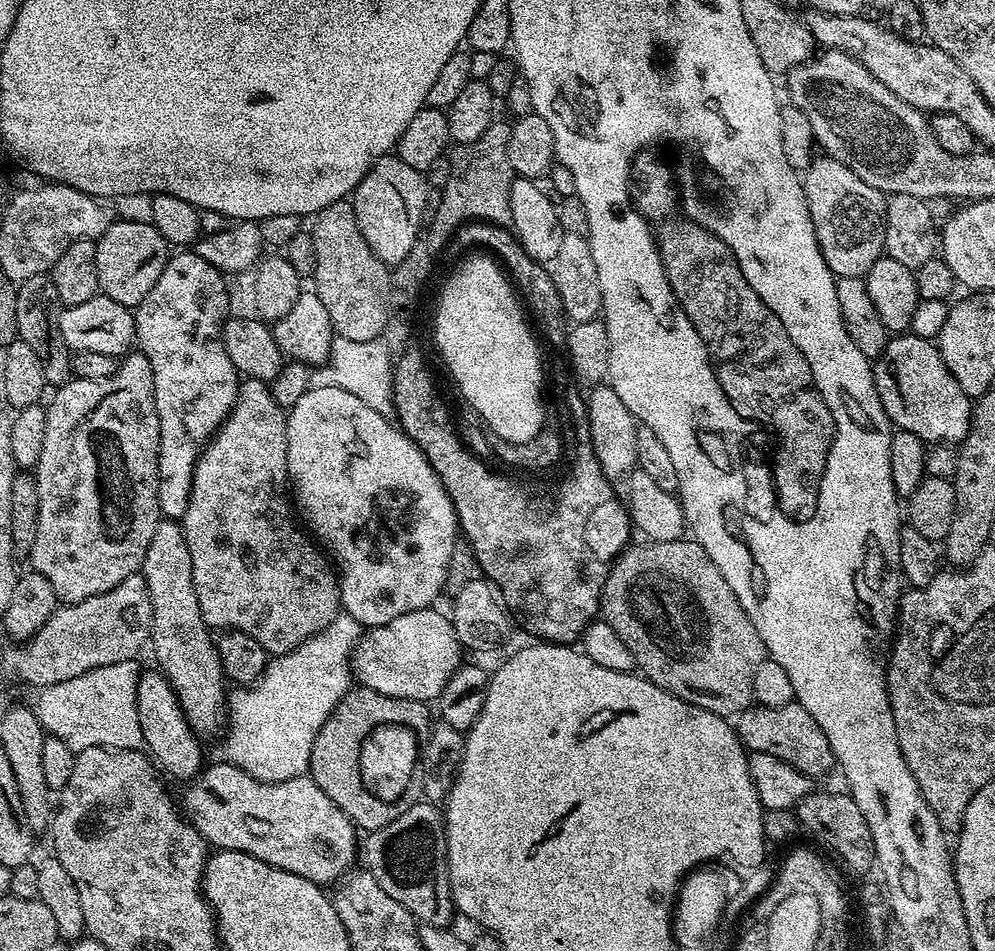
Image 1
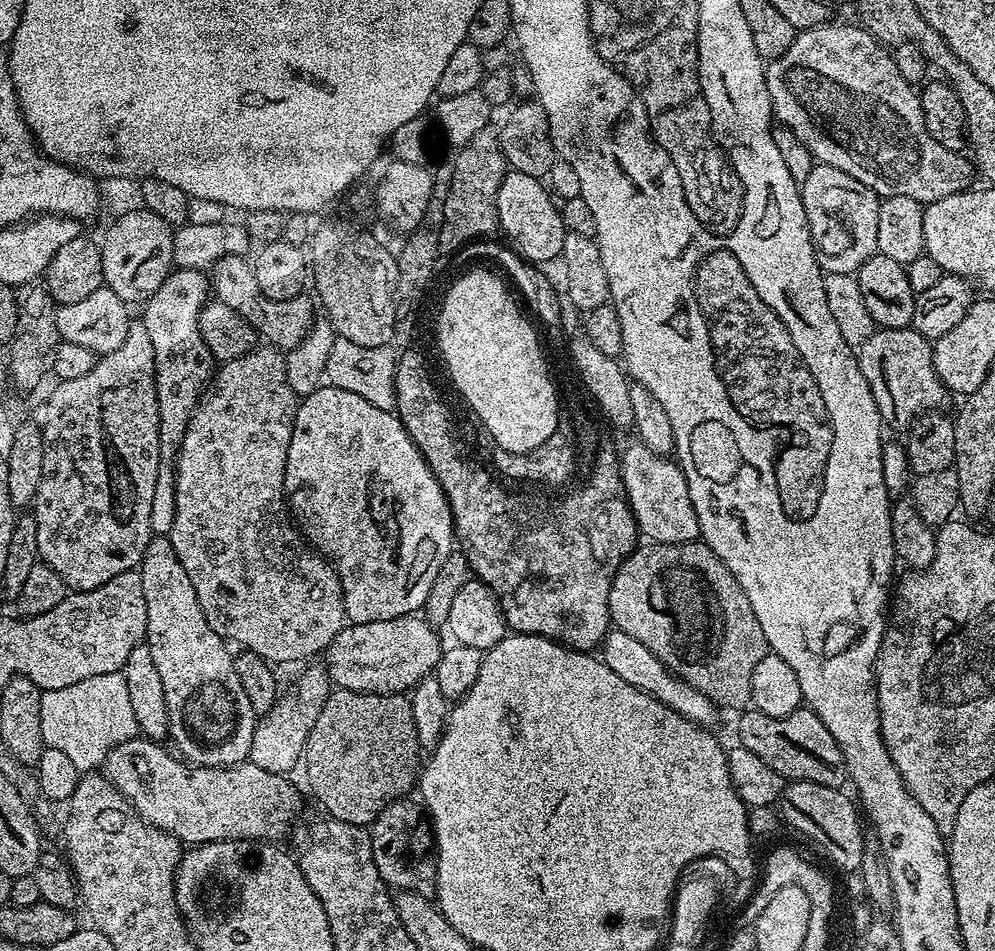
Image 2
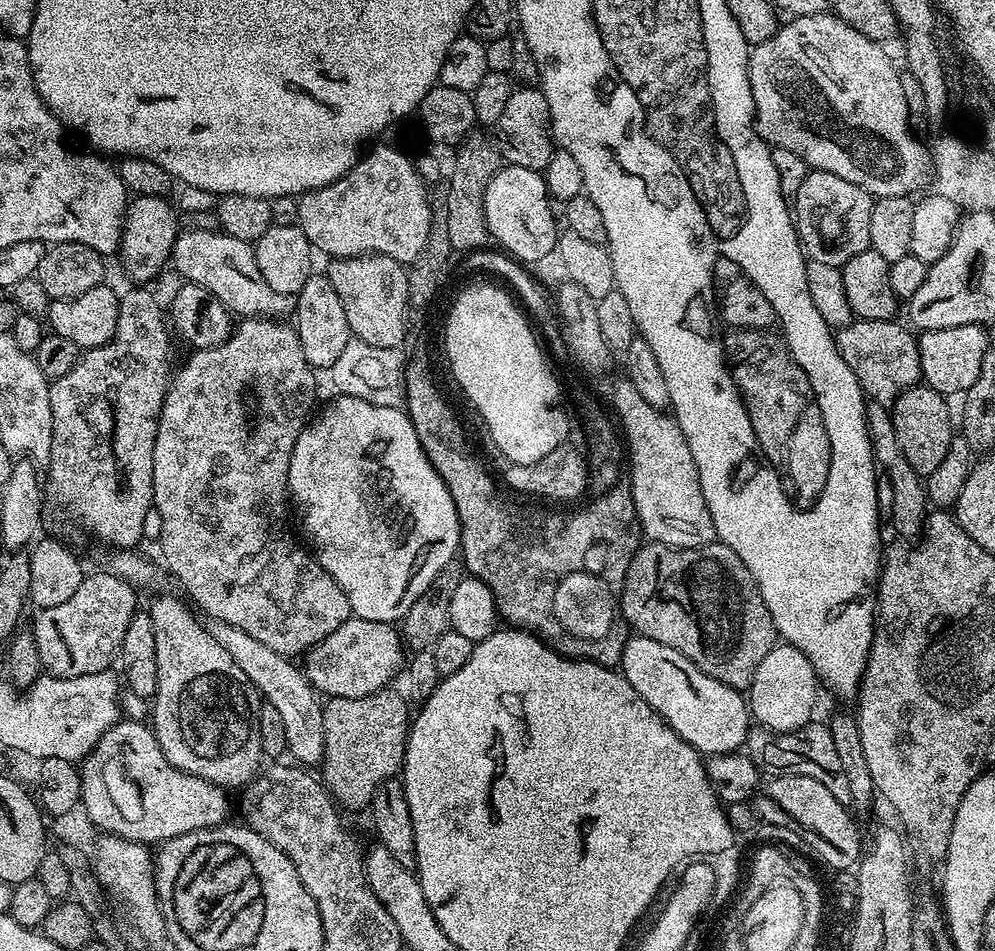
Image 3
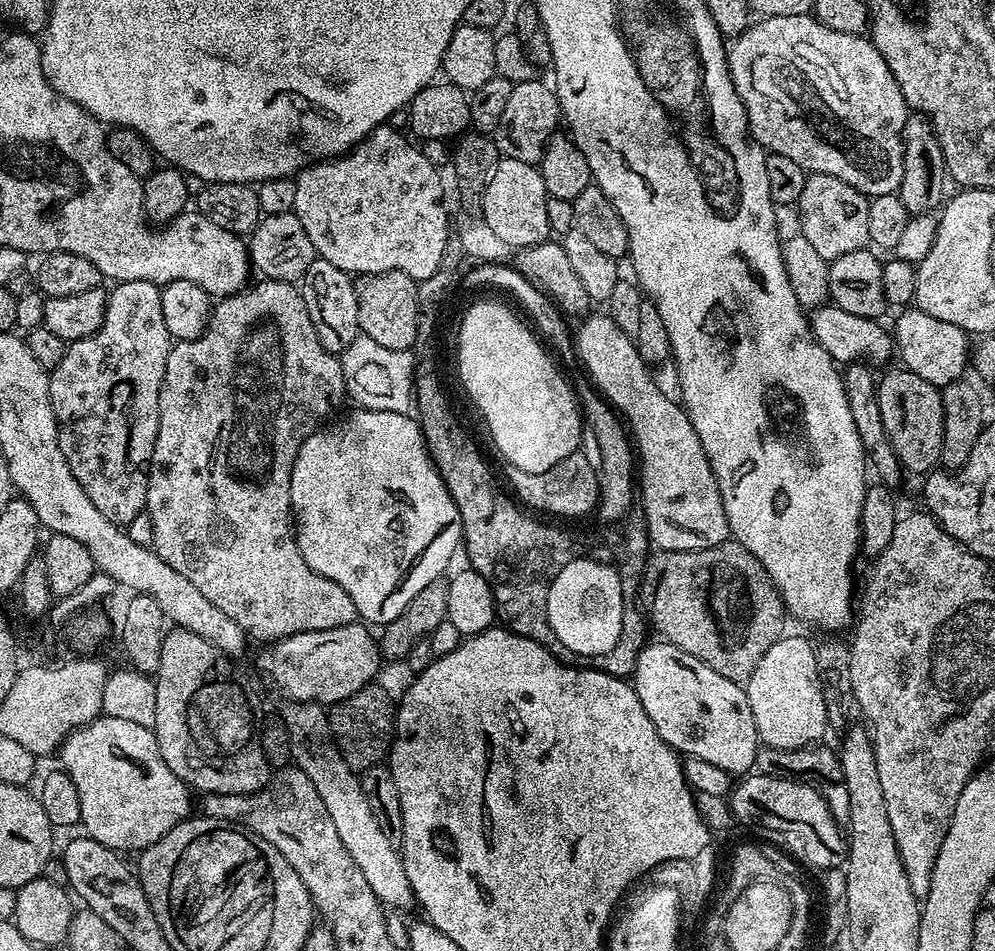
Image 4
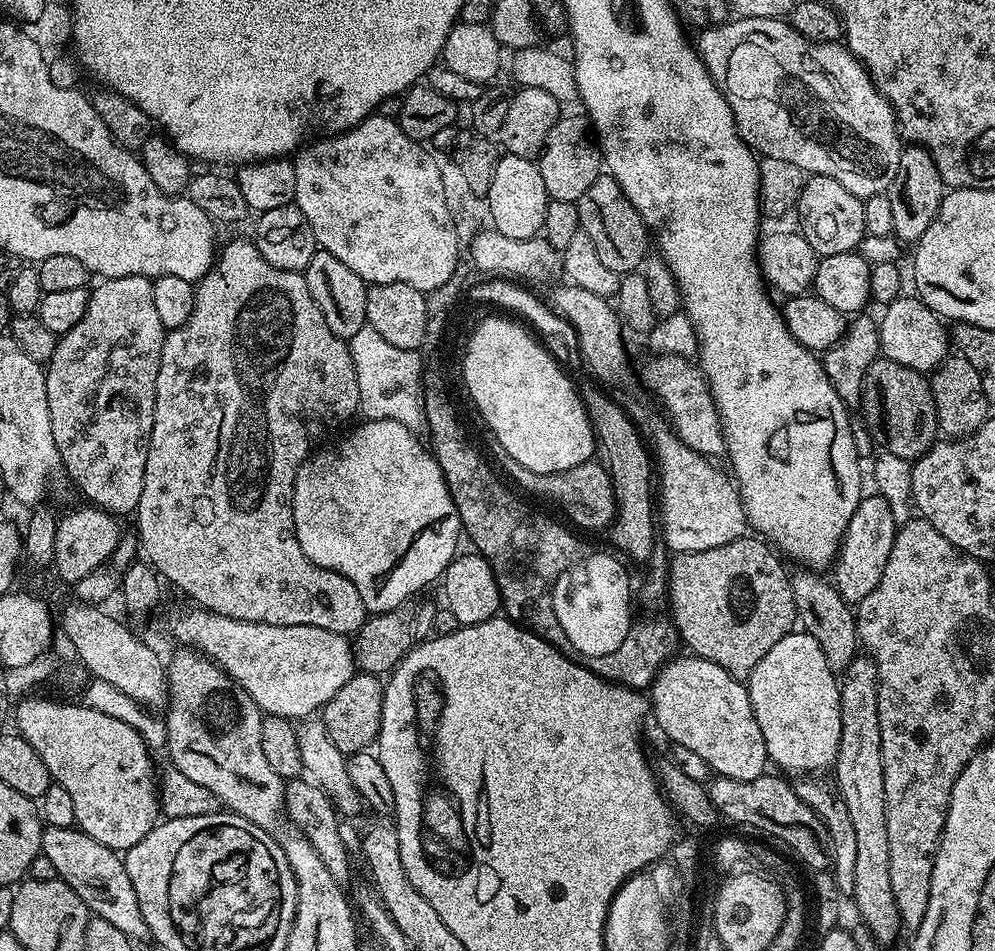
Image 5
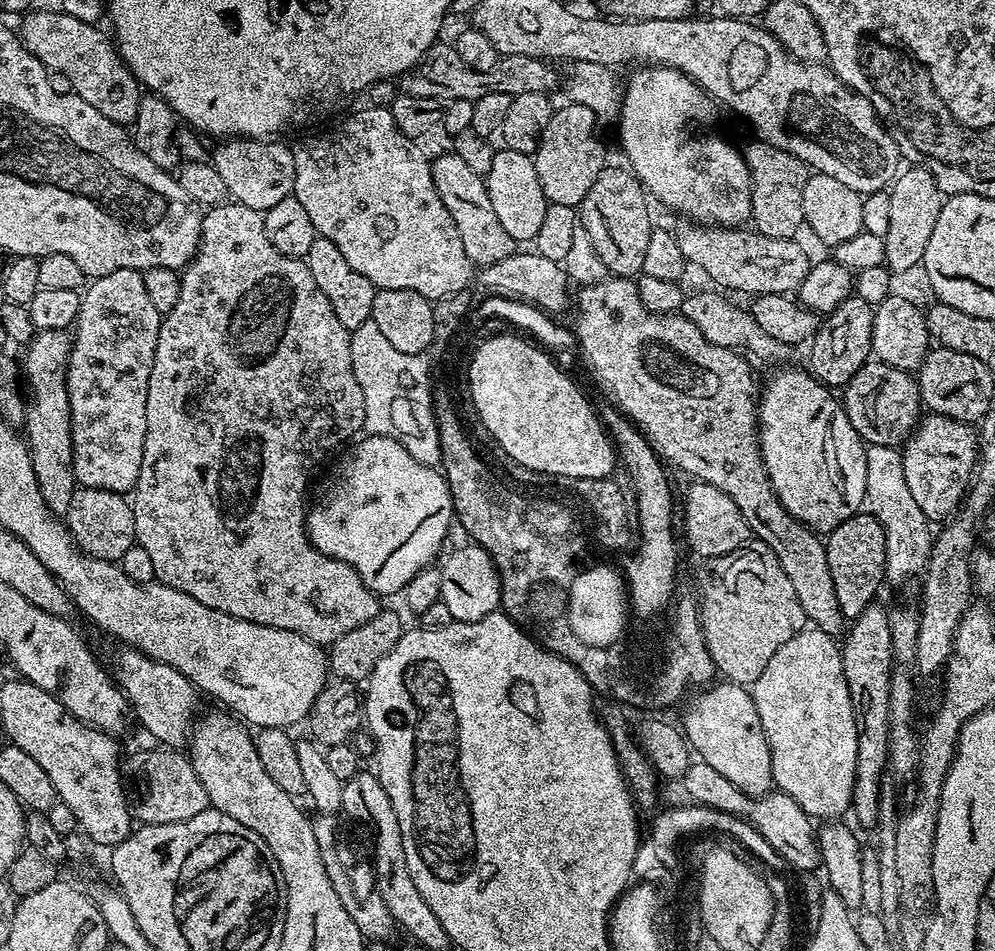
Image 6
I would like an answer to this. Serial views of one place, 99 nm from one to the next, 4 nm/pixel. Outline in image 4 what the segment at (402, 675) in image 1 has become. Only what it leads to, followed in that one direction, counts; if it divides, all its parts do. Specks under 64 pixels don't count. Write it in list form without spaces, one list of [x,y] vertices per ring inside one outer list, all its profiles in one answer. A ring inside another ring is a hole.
[[[364,622],[347,624],[346,626],[334,626],[334,630],[310,630],[290,634],[286,638],[275,641],[271,646],[264,646],[256,656],[256,664],[272,676],[272,680],[288,695],[292,702],[307,702],[310,704],[323,704],[331,706],[339,700],[350,698],[358,690],[367,688],[377,679],[377,672],[382,665],[382,657],[375,635],[371,636],[369,625]]]

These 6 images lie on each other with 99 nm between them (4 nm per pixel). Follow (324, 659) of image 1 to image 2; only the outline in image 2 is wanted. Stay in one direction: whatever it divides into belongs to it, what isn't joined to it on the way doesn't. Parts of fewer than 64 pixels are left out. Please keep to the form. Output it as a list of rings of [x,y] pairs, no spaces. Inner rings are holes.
[[[323,667],[308,668],[300,676],[300,685],[293,692],[279,697],[272,709],[259,717],[254,730],[251,763],[262,770],[270,770],[281,774],[291,773],[291,768],[301,763],[304,754],[304,743],[326,702],[330,691],[328,673]]]

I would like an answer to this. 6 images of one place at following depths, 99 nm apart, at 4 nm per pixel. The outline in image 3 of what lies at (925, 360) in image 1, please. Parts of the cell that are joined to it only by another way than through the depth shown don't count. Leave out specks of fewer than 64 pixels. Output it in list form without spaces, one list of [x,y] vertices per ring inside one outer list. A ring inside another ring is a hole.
[[[853,319],[851,324],[835,333],[836,345],[846,358],[846,366],[854,370],[864,395],[869,401],[891,406],[905,388],[921,383],[920,345],[917,337],[907,327],[891,320]]]

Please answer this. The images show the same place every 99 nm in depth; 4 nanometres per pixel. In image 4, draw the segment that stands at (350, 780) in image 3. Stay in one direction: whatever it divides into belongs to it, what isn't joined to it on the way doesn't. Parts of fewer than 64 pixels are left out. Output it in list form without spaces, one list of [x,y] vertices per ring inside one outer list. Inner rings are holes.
[[[376,682],[350,694],[350,698],[331,705],[330,719],[332,736],[340,747],[345,762],[352,769],[369,768],[371,764],[381,763],[387,757],[394,735],[394,700]]]

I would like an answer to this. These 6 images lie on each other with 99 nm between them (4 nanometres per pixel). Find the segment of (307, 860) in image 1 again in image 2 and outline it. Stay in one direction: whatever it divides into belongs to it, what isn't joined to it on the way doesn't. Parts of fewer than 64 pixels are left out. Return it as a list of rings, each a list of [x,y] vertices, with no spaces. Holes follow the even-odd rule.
[[[147,738],[127,740],[114,746],[102,765],[108,779],[141,820],[153,824],[158,830],[168,832],[184,846],[223,840],[280,842],[291,830],[292,823],[300,812],[300,792],[288,781],[287,775],[262,770],[251,762],[235,764],[229,768],[201,768],[177,758],[171,751],[168,753],[164,747],[163,743]]]

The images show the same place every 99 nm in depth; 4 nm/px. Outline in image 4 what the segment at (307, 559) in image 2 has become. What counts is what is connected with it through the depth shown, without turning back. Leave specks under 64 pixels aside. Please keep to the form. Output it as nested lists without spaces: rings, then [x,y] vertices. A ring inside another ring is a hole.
[[[263,278],[257,281],[257,284],[256,281],[249,283],[248,287],[232,296],[217,299],[204,333],[193,340],[175,341],[168,352],[166,374],[162,378],[158,398],[158,434],[152,459],[148,461],[147,466],[146,510],[154,528],[151,547],[158,554],[158,558],[162,558],[166,566],[174,566],[174,570],[183,574],[208,601],[214,602],[214,606],[218,606],[222,614],[234,618],[234,622],[238,622],[238,626],[242,626],[249,637],[257,636],[258,639],[264,640],[260,642],[275,642],[290,634],[310,630],[334,630],[334,626],[355,624],[358,617],[350,594],[346,594],[346,590],[342,590],[338,582],[322,578],[318,570],[310,570],[310,566],[306,566],[306,558],[302,558],[298,550],[290,498],[292,467],[294,458],[298,458],[302,442],[325,423],[324,415],[331,410],[332,403],[339,396],[345,395],[340,356],[326,351],[322,342],[318,342],[318,334],[314,334],[314,322],[310,322],[310,314],[306,314],[306,302],[302,302],[302,294],[296,284]]]

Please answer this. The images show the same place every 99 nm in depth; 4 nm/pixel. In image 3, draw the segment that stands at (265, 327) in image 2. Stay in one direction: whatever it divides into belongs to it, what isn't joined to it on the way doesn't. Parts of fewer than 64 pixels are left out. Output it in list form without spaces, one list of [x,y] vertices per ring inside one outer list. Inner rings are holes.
[[[193,227],[185,231],[177,235],[170,261],[171,267],[176,267],[185,281],[210,290],[222,306],[240,318],[288,318],[295,313],[296,297],[278,294],[278,290],[266,286],[266,278],[262,278],[262,270],[258,270],[256,249],[249,241],[207,228]]]

